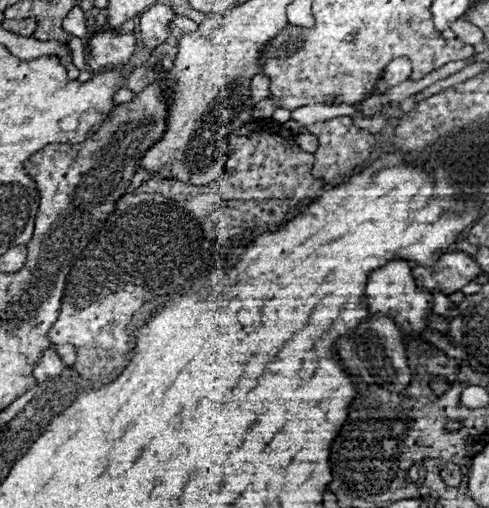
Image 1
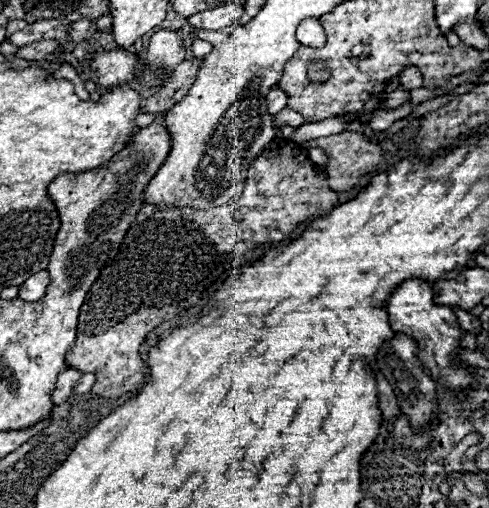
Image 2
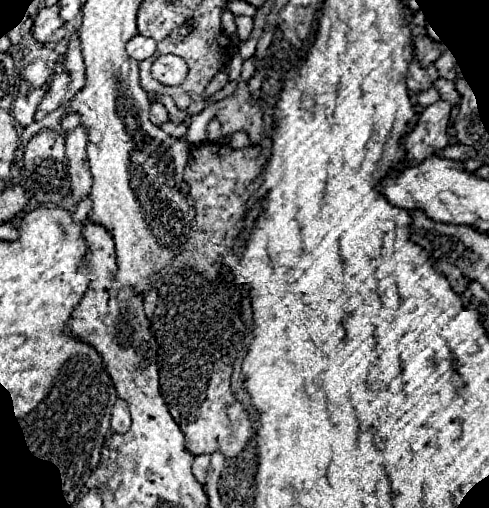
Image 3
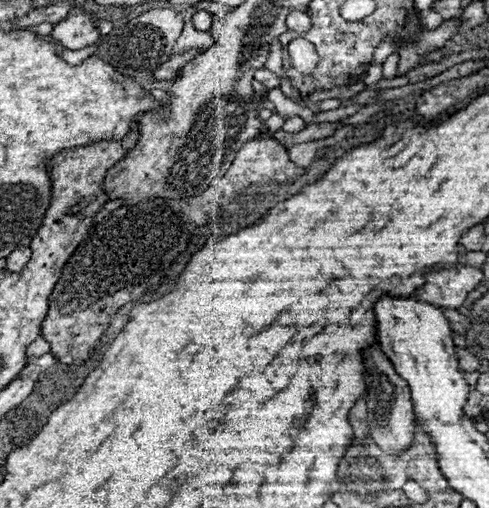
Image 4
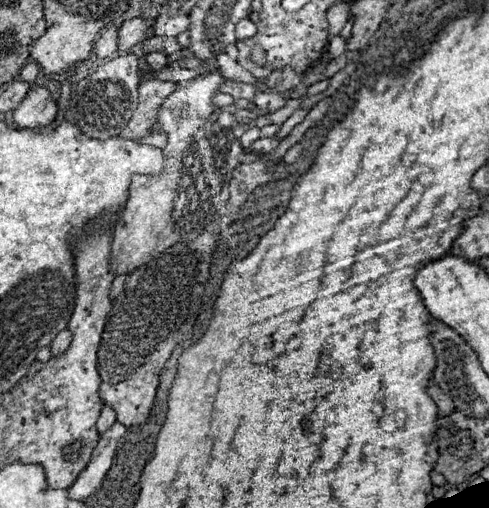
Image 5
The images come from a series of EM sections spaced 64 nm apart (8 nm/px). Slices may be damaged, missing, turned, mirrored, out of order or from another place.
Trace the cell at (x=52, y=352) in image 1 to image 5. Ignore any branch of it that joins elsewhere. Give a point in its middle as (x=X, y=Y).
(x=109, y=417)

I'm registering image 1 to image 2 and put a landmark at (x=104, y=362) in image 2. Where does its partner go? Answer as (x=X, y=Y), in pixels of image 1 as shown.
(x=83, y=338)

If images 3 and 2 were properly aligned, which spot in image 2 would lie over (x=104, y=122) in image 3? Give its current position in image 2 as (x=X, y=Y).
(x=234, y=67)

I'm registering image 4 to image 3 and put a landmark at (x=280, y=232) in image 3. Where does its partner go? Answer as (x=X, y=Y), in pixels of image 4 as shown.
(x=269, y=249)

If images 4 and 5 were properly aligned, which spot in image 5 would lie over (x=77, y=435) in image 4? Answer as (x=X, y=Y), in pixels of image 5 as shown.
(x=171, y=491)

